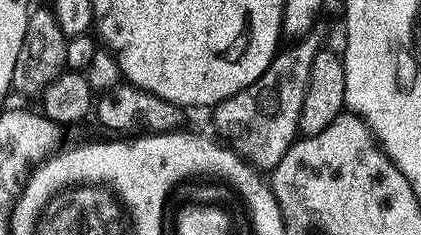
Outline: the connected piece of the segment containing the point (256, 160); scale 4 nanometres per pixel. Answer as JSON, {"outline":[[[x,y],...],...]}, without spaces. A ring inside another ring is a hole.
{"outline":[[[316,26],[294,42],[276,52],[271,65],[245,90],[230,96],[228,100],[214,105],[215,128],[218,135],[248,164],[260,170],[270,170],[285,158],[285,150],[300,135],[299,119],[301,102],[309,82],[309,70],[313,70],[313,58],[324,47],[322,27]]]}

